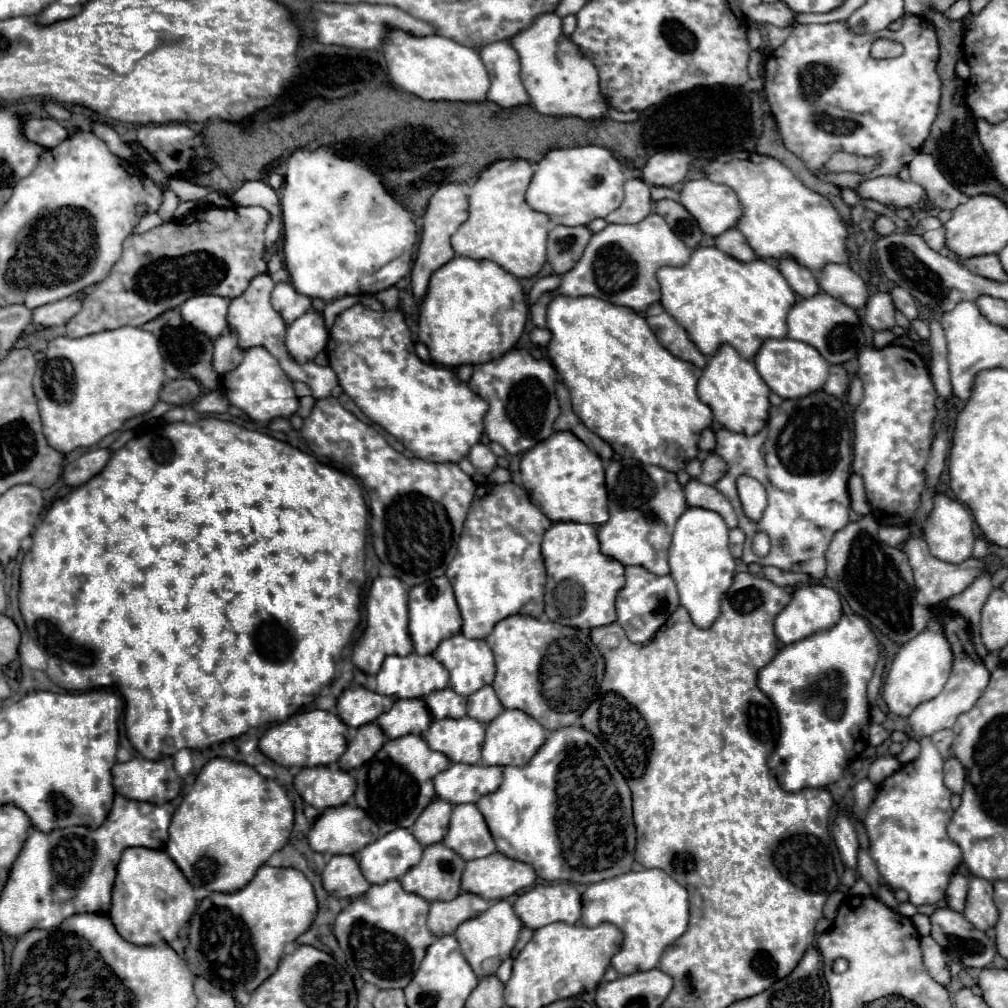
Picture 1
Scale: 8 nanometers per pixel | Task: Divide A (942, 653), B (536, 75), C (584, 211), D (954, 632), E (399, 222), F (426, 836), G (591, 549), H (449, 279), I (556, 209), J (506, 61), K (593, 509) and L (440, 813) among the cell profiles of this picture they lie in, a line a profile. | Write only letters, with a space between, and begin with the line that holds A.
A
B
C I
D
E
F L
G
H
J
K

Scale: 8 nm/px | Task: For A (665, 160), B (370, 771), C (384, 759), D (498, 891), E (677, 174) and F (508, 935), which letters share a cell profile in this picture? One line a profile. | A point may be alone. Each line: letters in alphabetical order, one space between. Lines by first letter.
A E
B C
D
F

